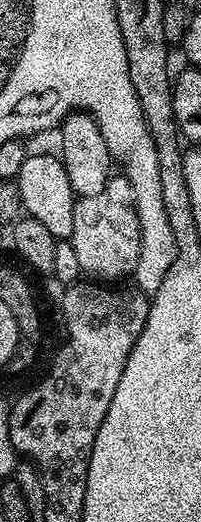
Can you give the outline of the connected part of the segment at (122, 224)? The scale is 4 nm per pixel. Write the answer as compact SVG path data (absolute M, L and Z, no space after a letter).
M113 175L97 195L76 200L73 231L69 238L80 272L99 281L114 281L134 274L140 257L140 223L135 209L135 196L127 177Z

